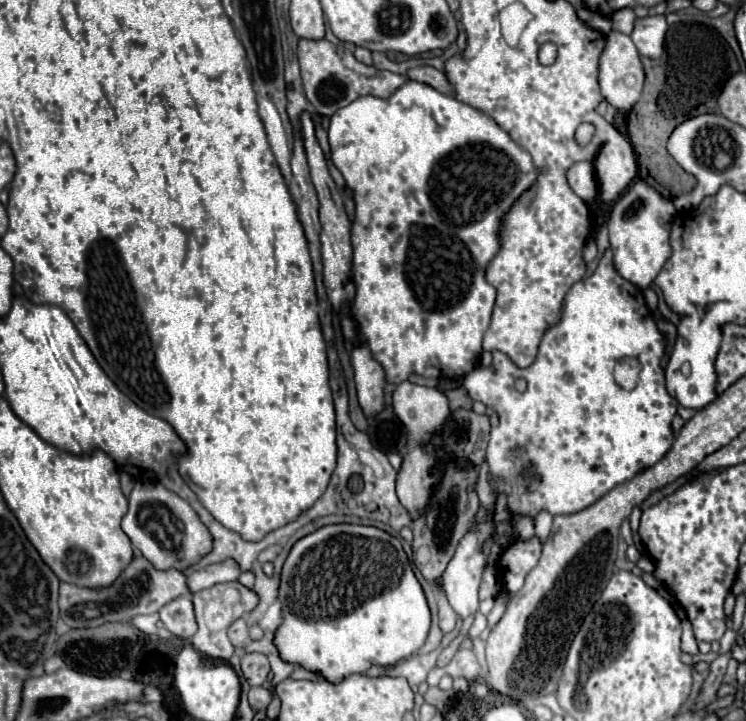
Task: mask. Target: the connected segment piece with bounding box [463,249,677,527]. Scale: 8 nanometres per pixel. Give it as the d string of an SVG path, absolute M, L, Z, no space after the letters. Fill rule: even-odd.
M605 249L595 273L577 281L567 291L561 319L543 333L537 357L529 367L521 369L509 355L493 351L489 367L475 369L465 377L463 387L469 391L469 397L493 407L499 415L499 425L491 429L485 461L489 465L491 483L495 485L495 495L505 495L507 499L507 525L513 527L519 517L535 519L543 509L551 515L579 513L615 485L653 467L669 451L675 439L671 419L677 413L677 403L665 389L661 367L665 347L667 339L657 329L643 291L615 271L611 251ZM621 357L637 357L643 365L633 391L621 389L613 379L613 367ZM517 379L525 379L527 387L523 391L515 387ZM525 465L533 467L535 473L523 473Z

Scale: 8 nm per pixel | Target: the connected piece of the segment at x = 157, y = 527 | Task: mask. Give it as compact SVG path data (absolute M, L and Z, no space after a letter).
M137 483L133 487L121 529L131 539L131 545L139 549L143 557L159 571L187 571L213 551L213 537L193 507L177 493L165 489L161 483Z

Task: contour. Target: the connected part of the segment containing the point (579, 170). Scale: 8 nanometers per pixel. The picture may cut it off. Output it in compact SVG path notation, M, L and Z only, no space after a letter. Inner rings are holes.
M575 163L569 167L565 173L569 187L583 199L583 201L593 201L597 197L597 183L595 183L595 173L591 163Z

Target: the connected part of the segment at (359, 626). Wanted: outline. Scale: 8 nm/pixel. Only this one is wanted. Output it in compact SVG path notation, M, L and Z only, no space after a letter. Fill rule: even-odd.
M327 525L327 527L321 527L317 529L315 533L299 539L285 565L283 565L283 573L281 573L281 587L279 587L279 601L283 603L283 623L279 625L277 629L277 635L275 635L275 645L281 653L281 659L289 661L289 663L297 663L309 671L321 671L321 675L333 683L345 679L347 675L353 675L353 673L363 673L367 671L371 665L395 665L407 657L411 657L413 653L417 653L425 639L427 639L427 633L429 633L429 627L431 627L431 611L429 611L429 605L427 605L427 599L425 599L425 593L421 589L421 583L417 581L415 573L413 573L413 567L399 543L399 539L391 537L389 533L377 529L377 527L363 527L363 525Z

